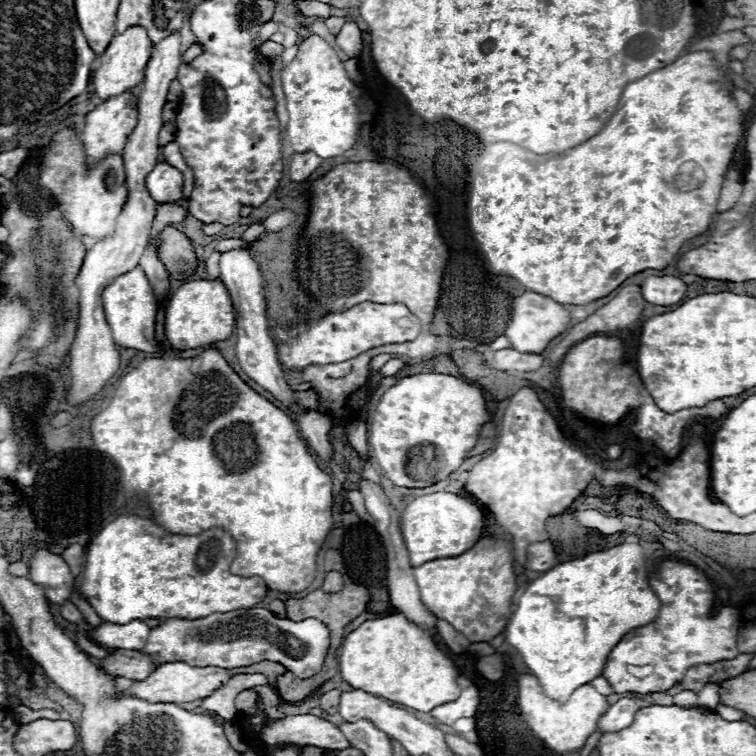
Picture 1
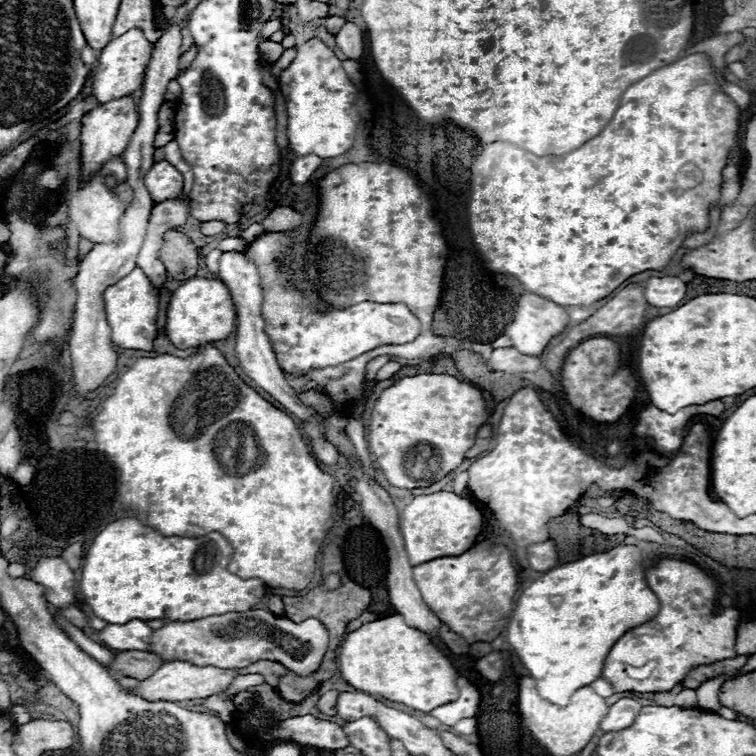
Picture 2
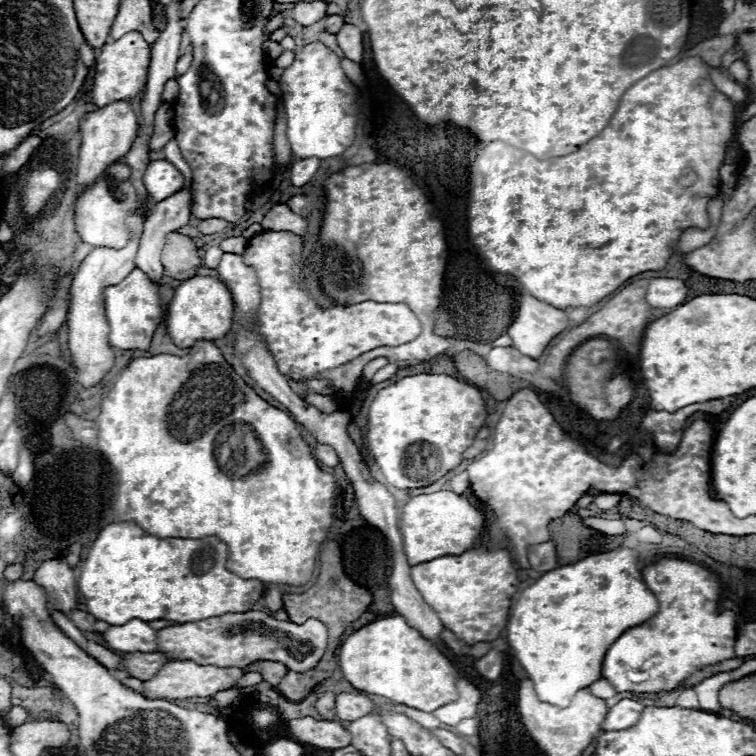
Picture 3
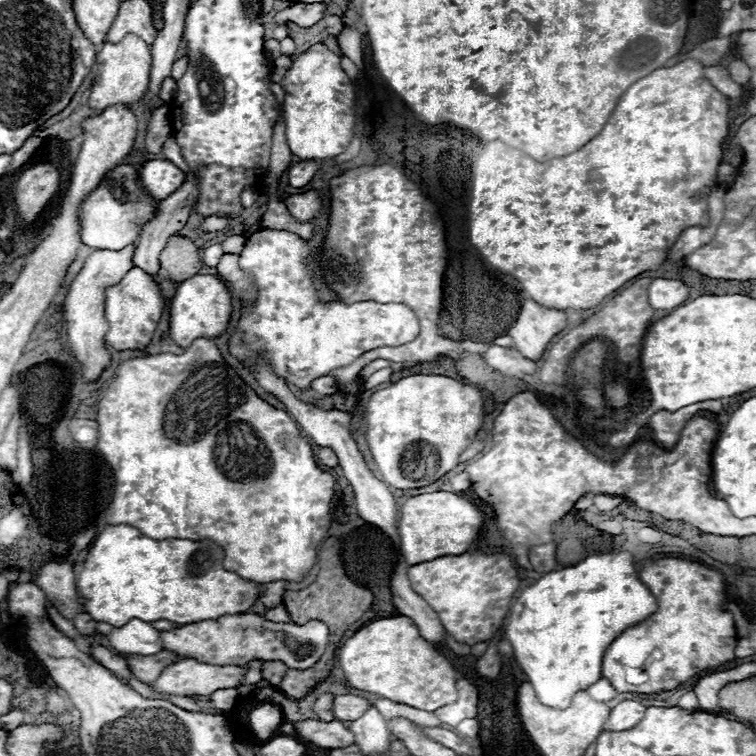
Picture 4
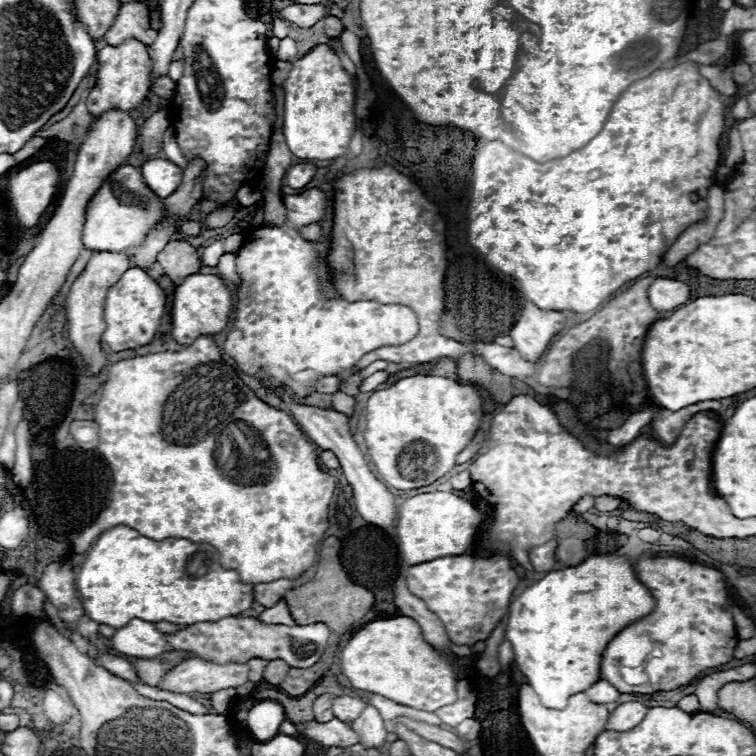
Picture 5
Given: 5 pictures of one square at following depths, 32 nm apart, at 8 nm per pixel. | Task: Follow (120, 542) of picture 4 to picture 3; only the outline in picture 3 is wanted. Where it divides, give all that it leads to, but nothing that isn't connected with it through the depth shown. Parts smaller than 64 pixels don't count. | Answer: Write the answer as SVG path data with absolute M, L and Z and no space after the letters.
M132 522L108 524L94 540L78 576L86 610L102 622L122 626L132 618L198 622L228 612L248 612L262 598L262 582L242 580L224 568L228 548L218 538L154 538Z

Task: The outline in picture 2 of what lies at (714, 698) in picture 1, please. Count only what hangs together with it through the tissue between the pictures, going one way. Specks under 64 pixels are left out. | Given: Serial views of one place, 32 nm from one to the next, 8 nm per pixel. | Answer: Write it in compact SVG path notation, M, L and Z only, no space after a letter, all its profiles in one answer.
M718 676L718 678L706 680L700 688L696 688L696 694L698 694L698 708L716 712L716 710L720 708L720 702L718 702L720 686L722 686L724 682L728 682L730 678L736 678L736 676Z

